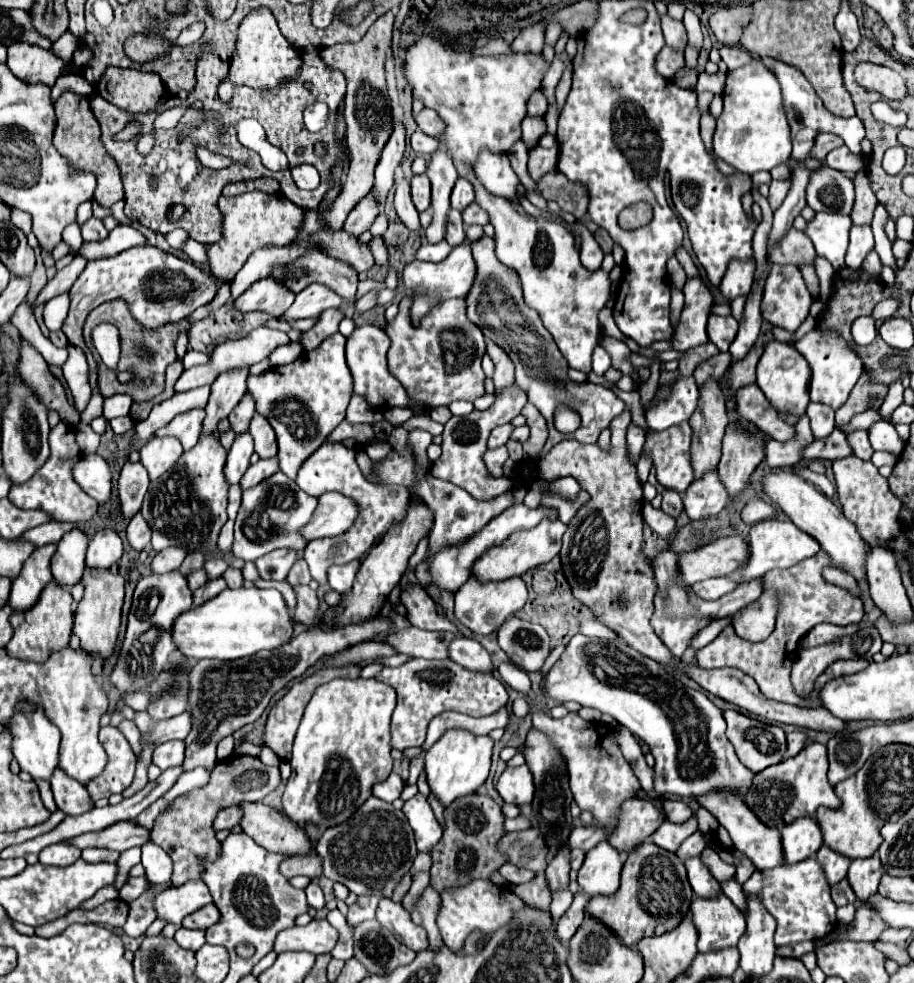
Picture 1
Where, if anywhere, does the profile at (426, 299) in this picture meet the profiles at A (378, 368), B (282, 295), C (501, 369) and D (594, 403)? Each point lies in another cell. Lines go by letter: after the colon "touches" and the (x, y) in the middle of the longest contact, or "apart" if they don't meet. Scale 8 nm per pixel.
A: apart
B: apart
C: apart
D: touches (475, 269)

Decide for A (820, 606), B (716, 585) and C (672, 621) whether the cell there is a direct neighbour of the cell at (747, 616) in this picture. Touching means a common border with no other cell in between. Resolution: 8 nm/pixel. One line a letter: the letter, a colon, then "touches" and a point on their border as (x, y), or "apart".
A: touches (774, 622)
B: apart
C: touches (747, 605)

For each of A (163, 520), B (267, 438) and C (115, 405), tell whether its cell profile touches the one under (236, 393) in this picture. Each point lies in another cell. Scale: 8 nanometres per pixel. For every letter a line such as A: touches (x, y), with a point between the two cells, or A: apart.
A: touches (206, 435)
B: apart
C: apart

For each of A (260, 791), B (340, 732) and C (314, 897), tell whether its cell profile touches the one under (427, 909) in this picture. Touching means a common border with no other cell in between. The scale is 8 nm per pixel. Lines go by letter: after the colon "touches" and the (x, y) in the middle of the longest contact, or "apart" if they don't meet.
A: apart
B: apart
C: apart

